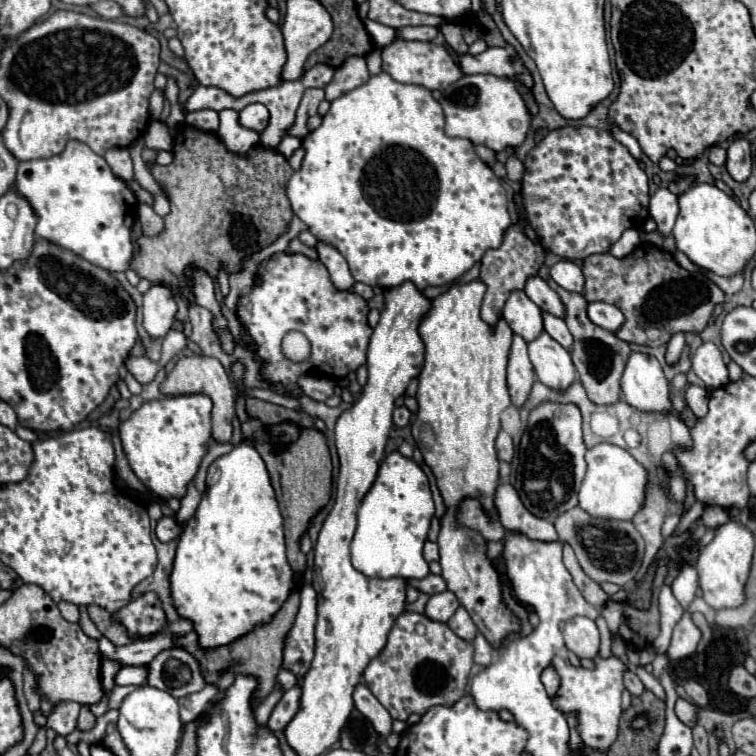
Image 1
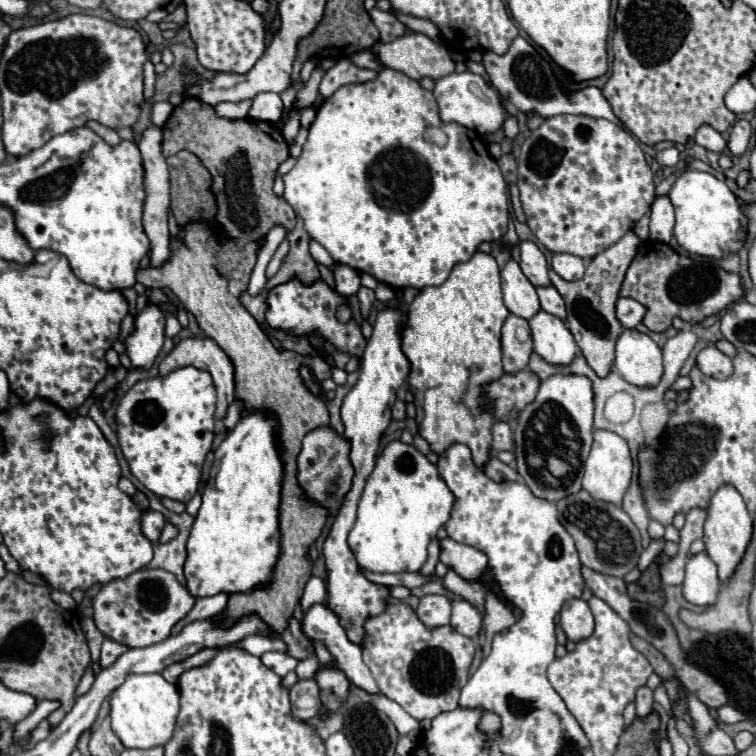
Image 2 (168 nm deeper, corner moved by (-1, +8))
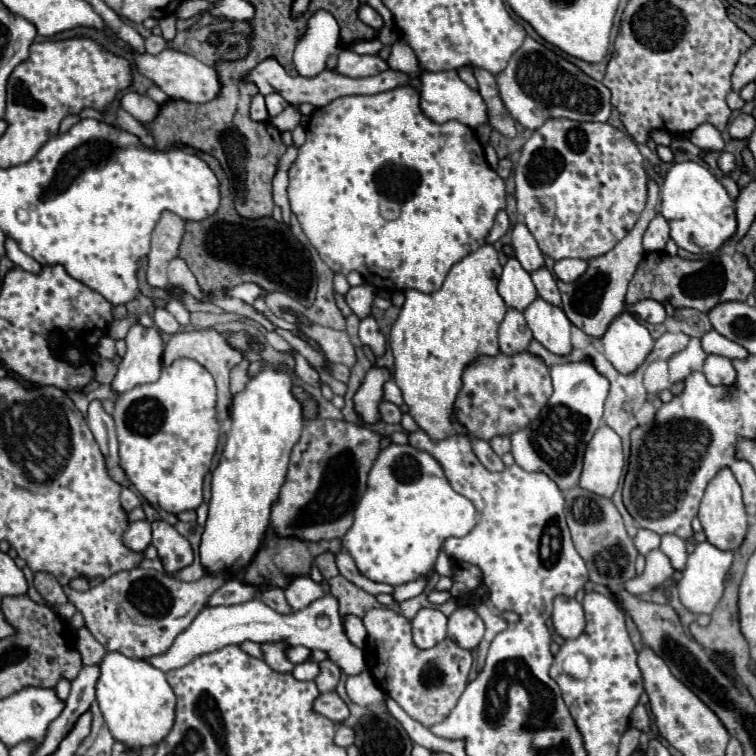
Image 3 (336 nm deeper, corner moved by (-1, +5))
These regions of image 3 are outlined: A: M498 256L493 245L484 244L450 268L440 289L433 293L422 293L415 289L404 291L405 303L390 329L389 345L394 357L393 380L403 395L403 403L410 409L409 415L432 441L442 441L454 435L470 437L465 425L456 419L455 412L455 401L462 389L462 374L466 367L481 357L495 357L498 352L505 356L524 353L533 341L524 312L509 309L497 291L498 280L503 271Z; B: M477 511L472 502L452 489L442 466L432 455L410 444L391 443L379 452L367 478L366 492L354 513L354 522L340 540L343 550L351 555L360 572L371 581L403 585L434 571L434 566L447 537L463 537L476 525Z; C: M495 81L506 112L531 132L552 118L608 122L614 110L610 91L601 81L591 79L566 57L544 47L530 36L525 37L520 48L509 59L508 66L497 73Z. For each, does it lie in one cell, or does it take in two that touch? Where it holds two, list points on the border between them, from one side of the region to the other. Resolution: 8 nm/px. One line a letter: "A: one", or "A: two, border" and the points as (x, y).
A: two, border (509, 309), (497, 329), (499, 351)
B: one
C: one

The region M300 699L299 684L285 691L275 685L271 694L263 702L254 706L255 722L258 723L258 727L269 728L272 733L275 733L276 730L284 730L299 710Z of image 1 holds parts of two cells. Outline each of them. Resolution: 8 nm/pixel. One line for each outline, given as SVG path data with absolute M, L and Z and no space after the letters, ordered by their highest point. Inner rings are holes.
M295 685L290 690L285 690L282 698L275 704L273 711L269 716L266 728L275 731L284 730L285 726L295 717L295 713L299 710L301 699L300 685Z
M275 685L271 694L269 694L263 702L254 706L254 717L255 722L258 723L258 727L266 727L271 711L273 711L275 704L279 702L279 699L282 698L283 693L283 689L280 686Z

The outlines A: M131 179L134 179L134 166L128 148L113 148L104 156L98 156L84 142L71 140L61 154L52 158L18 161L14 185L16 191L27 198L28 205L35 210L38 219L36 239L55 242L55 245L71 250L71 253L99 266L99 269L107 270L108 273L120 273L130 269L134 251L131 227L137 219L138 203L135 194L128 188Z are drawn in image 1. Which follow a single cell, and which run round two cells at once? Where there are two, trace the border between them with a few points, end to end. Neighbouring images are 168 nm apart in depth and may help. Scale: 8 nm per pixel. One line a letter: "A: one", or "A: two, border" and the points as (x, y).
A: two, border (104, 156), (106, 164), (110, 169), (127, 183)

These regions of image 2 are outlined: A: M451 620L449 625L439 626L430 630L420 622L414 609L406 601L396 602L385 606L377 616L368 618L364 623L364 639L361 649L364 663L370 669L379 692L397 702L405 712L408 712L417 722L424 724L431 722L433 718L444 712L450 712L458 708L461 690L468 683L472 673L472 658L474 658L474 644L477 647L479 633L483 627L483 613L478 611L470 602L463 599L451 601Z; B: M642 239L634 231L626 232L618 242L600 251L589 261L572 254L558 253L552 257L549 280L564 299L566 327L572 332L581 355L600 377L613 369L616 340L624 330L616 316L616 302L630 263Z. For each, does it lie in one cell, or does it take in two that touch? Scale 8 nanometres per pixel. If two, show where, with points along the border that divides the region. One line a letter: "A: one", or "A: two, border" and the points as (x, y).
A: two, border (449, 624), (453, 629), (475, 640)
B: two, border (586, 262), (584, 273), (579, 279), (563, 279), (550, 268)

